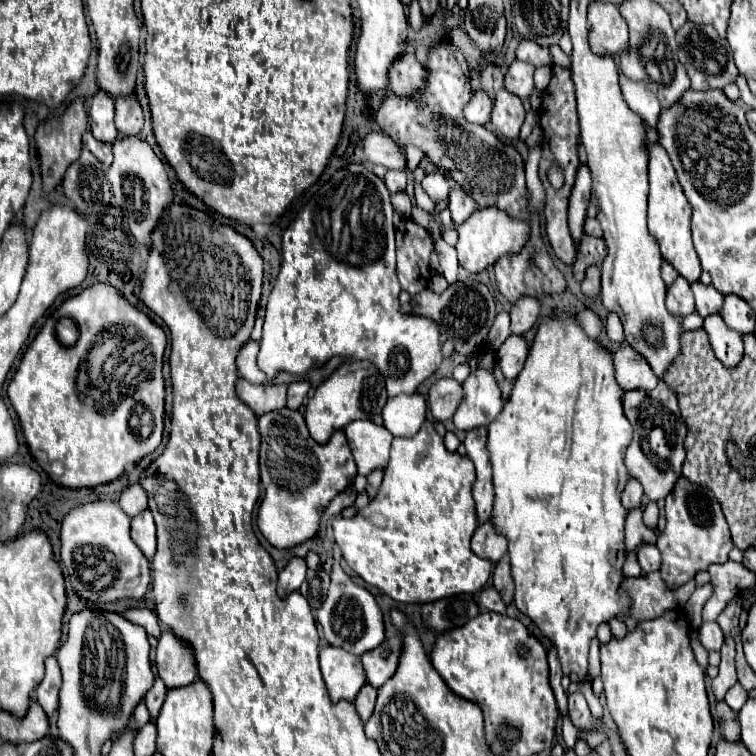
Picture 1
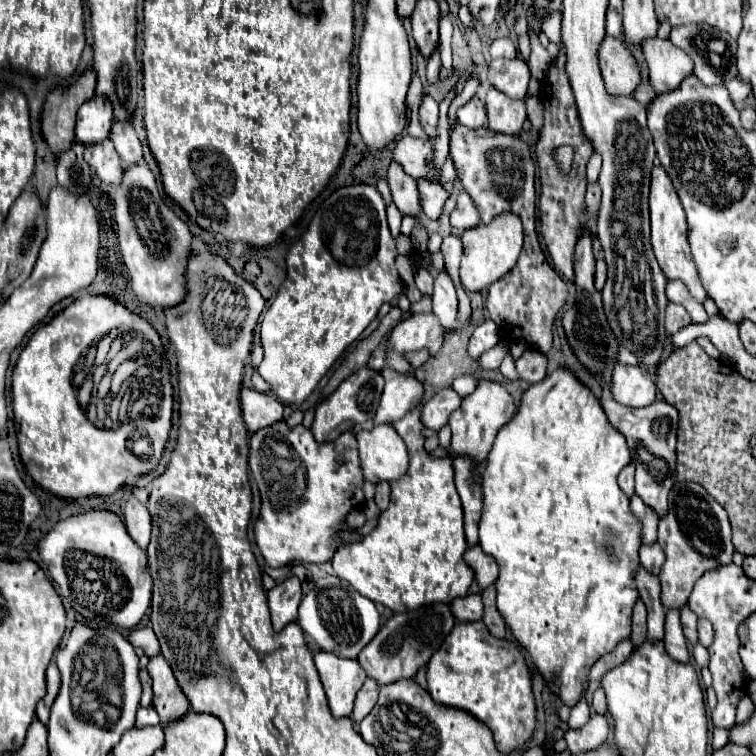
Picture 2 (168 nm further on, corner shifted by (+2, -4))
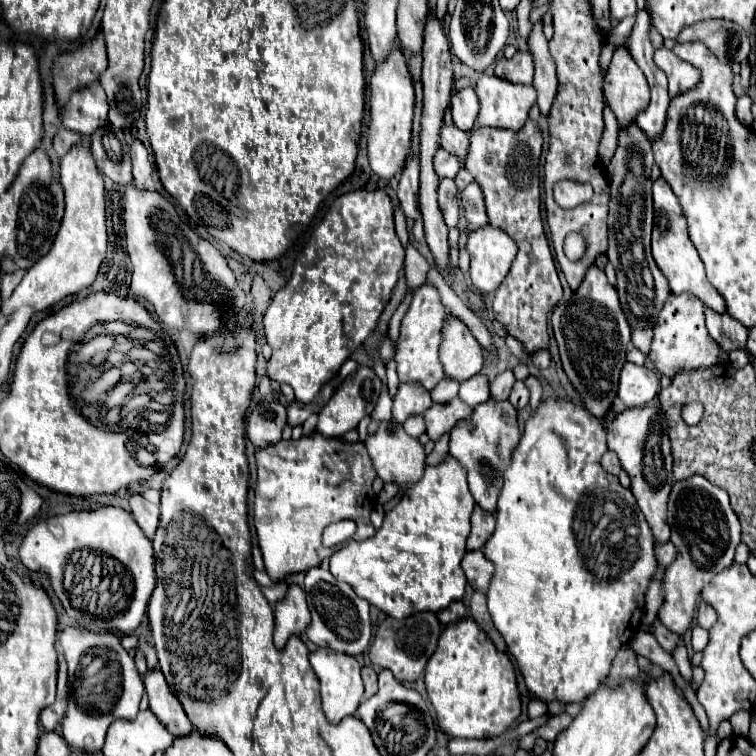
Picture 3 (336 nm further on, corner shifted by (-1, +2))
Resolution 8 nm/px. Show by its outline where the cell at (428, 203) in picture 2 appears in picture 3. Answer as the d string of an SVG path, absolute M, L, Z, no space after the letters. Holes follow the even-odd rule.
M441 180L439 182L439 206L445 218L445 224L449 228L457 228L461 220L461 210L459 210L459 190L453 180Z

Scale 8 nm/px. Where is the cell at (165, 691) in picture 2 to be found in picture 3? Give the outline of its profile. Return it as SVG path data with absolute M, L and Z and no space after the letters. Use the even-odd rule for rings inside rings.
M149 670L145 674L145 692L149 696L149 710L159 718L159 722L177 738L193 732L187 714L183 714L179 700L171 694L161 670Z

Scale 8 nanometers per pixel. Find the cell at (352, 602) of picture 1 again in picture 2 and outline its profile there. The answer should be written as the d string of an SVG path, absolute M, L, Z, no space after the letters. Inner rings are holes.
M326 576L316 580L316 588L304 596L298 610L298 624L322 650L340 658L358 658L364 646L368 646L368 642L378 634L380 614L374 602L356 592L352 584L344 584L338 576Z

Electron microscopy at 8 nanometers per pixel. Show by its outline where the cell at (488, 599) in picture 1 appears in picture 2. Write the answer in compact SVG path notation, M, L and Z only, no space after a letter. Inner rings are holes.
M468 594L462 598L456 598L452 602L452 612L456 612L456 618L462 622L474 622L482 620L484 616L484 604L480 594Z

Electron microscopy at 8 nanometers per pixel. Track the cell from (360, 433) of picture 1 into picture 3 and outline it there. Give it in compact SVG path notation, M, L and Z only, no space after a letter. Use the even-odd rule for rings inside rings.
M393 420L389 422L381 422L379 430L367 438L365 442L369 456L377 468L377 474L383 482L393 482L399 486L417 482L423 478L423 470L425 470L425 452L423 446L419 444L417 438L409 436L401 424L395 424Z

